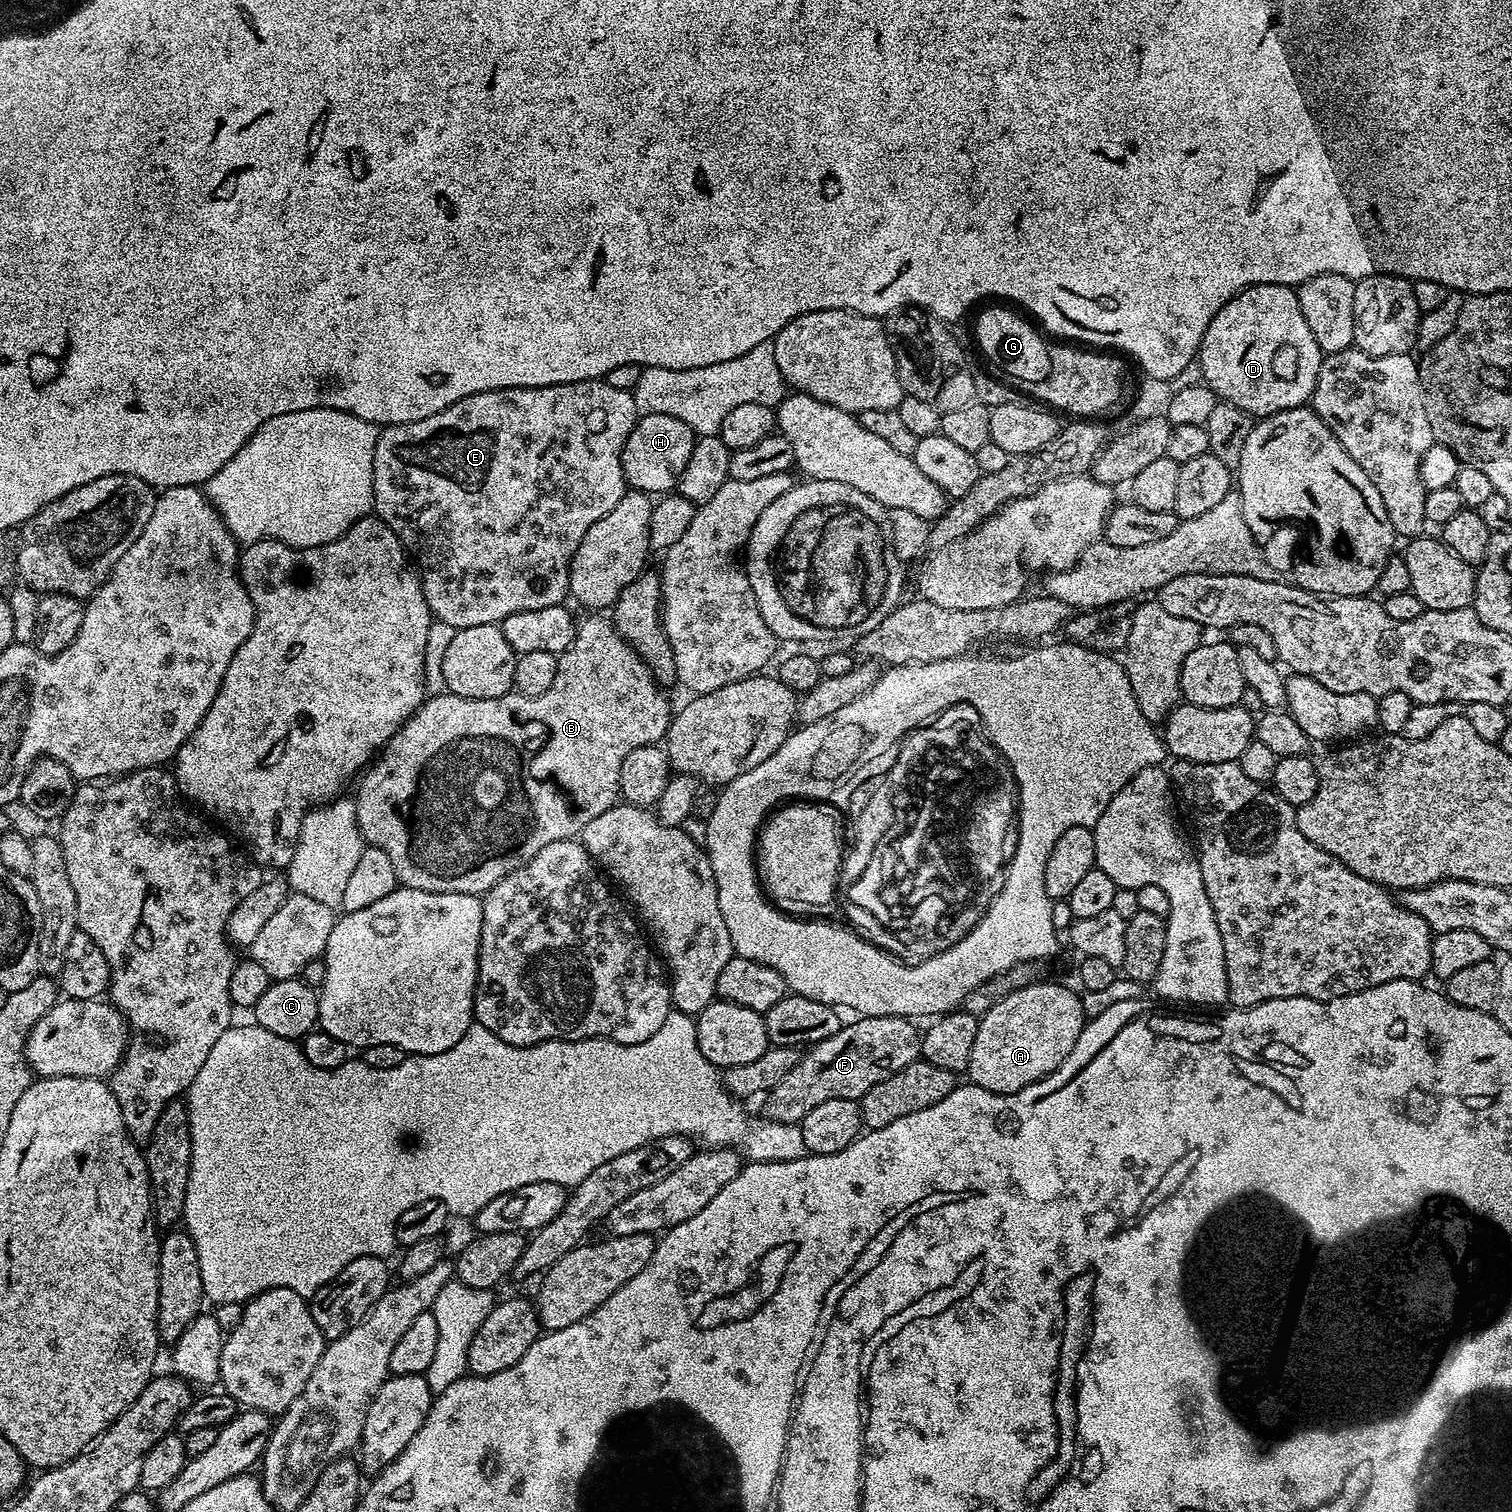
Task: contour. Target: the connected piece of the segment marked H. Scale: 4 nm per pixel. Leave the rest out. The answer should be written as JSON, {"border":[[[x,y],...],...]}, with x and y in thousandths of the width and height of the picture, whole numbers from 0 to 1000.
{"border":[[[425,274],[421,277],[419,284],[417,284],[417,290],[414,290],[414,295],[411,298],[411,311],[416,323],[429,327],[442,327],[449,321],[451,311],[454,311],[454,306],[456,306],[456,298],[459,298],[461,288],[451,276],[443,276],[443,274]]]}

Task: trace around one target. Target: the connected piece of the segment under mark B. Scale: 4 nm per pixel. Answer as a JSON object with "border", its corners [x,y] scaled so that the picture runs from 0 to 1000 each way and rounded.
{"border":[[[397,406],[390,407],[392,407],[390,410],[383,411],[378,427],[370,432],[369,446],[366,448],[366,454],[364,454],[361,459],[346,460],[345,458],[339,456],[335,460],[318,463],[306,462],[296,456],[284,460],[274,472],[268,476],[267,480],[257,489],[247,505],[240,511],[241,513],[238,519],[238,524],[234,526],[235,546],[238,548],[241,559],[255,562],[261,573],[262,581],[267,587],[282,590],[305,590],[312,593],[324,589],[329,583],[335,581],[335,578],[351,570],[351,567],[353,567],[358,560],[383,554],[386,547],[396,541],[396,538],[403,536],[408,531],[410,526],[410,510],[414,499],[417,499],[417,496],[422,496],[422,493],[437,492],[441,487],[442,479],[446,473],[446,468],[442,466],[442,458],[435,452],[423,433],[410,421],[404,409],[399,408],[399,410]]]}

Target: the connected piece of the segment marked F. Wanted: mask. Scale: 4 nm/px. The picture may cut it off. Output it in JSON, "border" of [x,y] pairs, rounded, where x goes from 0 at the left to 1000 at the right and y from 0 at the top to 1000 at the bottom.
{"border":[[[569,672],[564,677],[559,677],[554,684],[536,691],[525,708],[505,726],[505,740],[528,743],[538,731],[544,731],[544,729],[549,729],[549,726],[567,729],[575,718],[581,718],[581,716],[589,713],[589,710],[594,710],[597,705],[609,700],[610,683],[603,677],[605,677],[599,672]]]}

